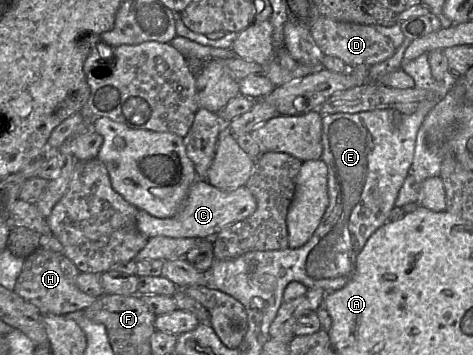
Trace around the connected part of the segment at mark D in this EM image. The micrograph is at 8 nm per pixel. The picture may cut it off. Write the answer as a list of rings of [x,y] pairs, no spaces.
[[[320,16],[309,31],[322,54],[340,59],[347,69],[360,66],[371,67],[388,59],[396,51],[388,37],[368,25],[339,22]]]

